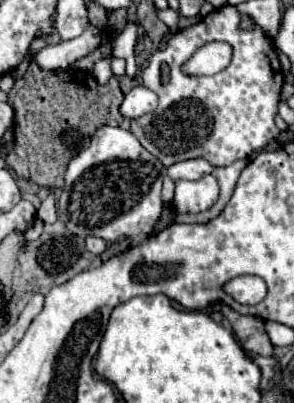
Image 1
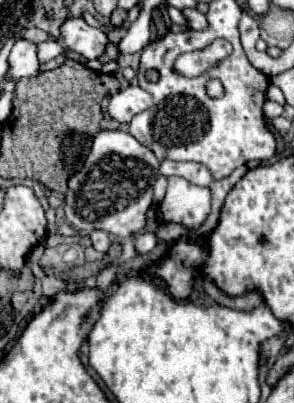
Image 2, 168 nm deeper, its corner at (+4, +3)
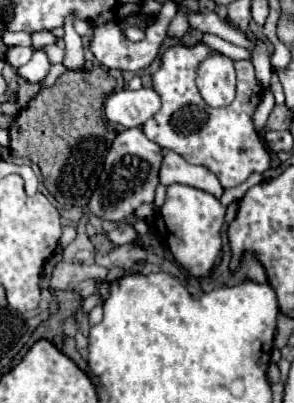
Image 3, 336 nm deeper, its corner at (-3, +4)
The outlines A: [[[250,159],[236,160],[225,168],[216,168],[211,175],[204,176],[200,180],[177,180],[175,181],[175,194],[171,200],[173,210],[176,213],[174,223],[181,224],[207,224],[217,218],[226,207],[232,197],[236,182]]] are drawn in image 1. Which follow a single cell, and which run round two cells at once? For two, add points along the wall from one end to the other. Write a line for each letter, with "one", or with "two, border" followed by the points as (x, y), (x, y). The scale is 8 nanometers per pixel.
A: two, border (210, 175), (218, 184), (218, 194), (213, 204), (203, 211), (177, 215)

